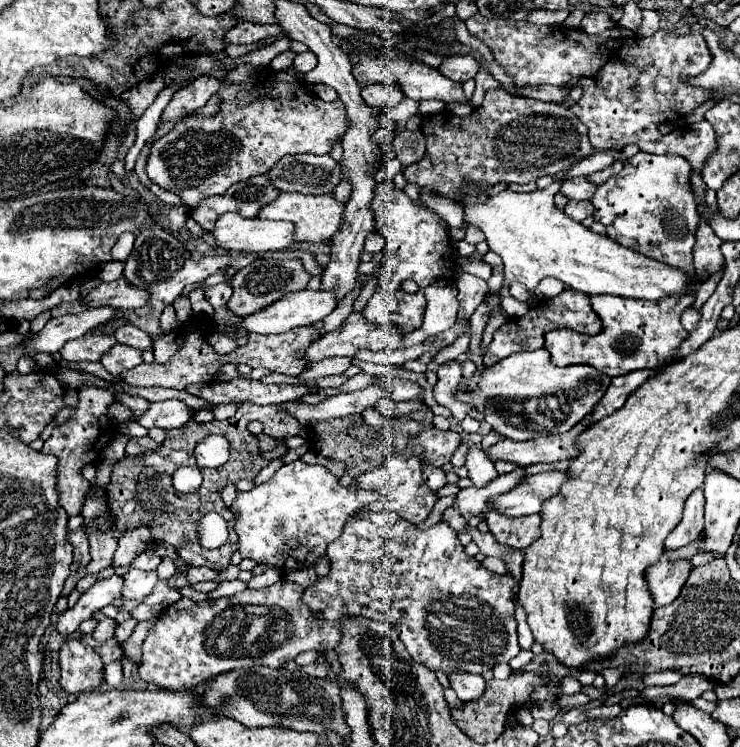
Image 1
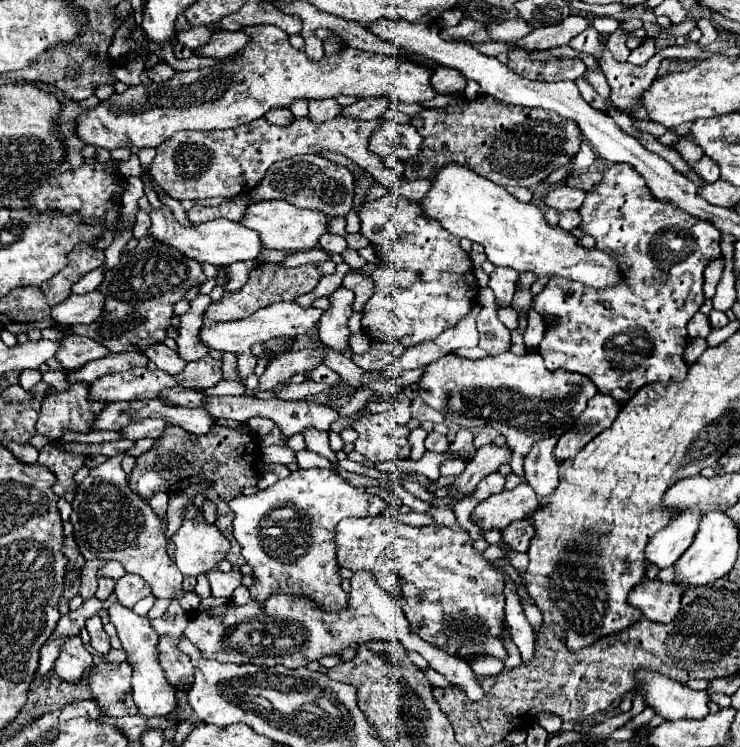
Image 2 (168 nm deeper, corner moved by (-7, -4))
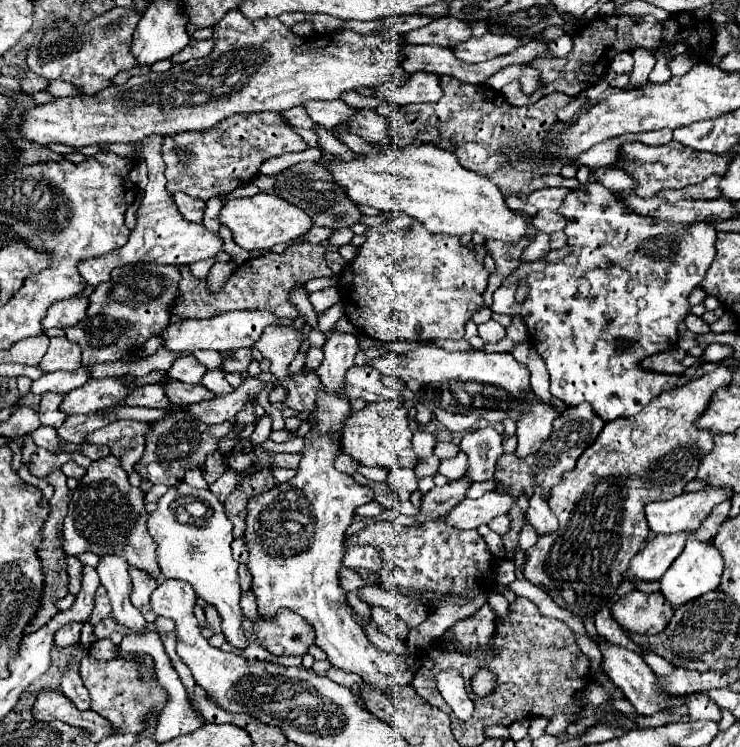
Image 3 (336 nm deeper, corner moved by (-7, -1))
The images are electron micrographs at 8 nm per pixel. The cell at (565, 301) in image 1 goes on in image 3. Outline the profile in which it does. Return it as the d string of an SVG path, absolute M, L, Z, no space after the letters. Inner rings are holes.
M488 320L486 324L480 324L480 326L478 326L478 334L480 334L480 338L488 344L488 342L500 342L500 340L504 338L506 330L504 330L504 326L500 326L498 322Z

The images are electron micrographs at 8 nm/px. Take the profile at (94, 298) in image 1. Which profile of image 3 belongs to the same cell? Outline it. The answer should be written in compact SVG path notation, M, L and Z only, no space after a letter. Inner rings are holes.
M74 296L68 300L60 300L54 302L48 308L46 318L42 320L42 328L68 328L72 324L78 324L78 320L82 320L82 316L86 316L86 308L88 308L88 298L84 296Z

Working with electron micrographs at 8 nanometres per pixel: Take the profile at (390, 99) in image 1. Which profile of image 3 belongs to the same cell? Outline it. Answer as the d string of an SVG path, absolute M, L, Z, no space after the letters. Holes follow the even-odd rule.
M306 100L306 104L302 106L316 124L326 126L326 128L344 124L346 118L354 114L354 108L350 108L342 100Z

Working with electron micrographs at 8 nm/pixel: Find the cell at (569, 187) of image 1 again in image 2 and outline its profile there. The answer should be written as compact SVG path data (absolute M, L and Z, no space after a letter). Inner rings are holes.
M562 183L560 187L556 187L548 193L544 203L558 209L558 211L566 211L566 209L580 209L584 199L586 199L586 191L576 189L576 187L568 187Z

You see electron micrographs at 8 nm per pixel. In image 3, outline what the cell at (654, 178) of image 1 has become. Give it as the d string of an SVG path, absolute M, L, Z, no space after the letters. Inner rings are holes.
M590 182L586 184L584 188L578 188L578 190L570 190L568 196L564 198L564 204L562 208L558 208L558 214L562 214L566 218L566 228L564 228L564 234L568 236L568 246L572 248L570 254L562 260L556 260L556 262L550 262L546 260L546 256L534 260L534 262L522 262L506 280L504 284L492 294L492 312L498 312L498 314L508 314L508 316L520 316L528 328L528 334L530 334L530 342L532 346L538 350L538 354L542 356L542 360L546 362L546 368L550 372L550 392L564 400L568 406L578 406L578 404L590 404L592 412L596 416L600 416L604 422L612 422L616 418L628 418L628 416L634 416L638 410L642 410L652 398L656 398L658 394L662 392L668 392L672 388L676 388L676 382L678 378L676 376L668 376L668 374L658 374L658 372L648 372L648 370L642 370L640 368L640 362L652 354L658 354L658 352L666 352L670 348L676 348L678 344L678 324L690 314L690 304L688 304L688 294L702 282L708 266L712 264L714 260L714 240L716 240L716 230L712 224L708 222L696 222L696 224L688 224L688 226L682 226L682 224L670 224L670 222L664 222L664 220L654 220L650 216L638 216L634 212L630 212L616 196L612 190L606 190L600 182ZM520 280L528 280L530 284L530 294L528 298L518 304L516 298L514 298L514 284L518 284Z

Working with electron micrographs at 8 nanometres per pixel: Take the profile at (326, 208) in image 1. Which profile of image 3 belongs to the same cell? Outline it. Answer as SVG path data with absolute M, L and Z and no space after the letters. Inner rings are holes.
M258 192L250 198L226 200L218 214L218 220L220 220L220 224L230 228L232 240L248 252L256 250L256 248L272 248L272 246L288 244L312 228L312 220L304 210L300 210L300 208L288 204L286 200L282 200L274 194L268 194L268 192Z

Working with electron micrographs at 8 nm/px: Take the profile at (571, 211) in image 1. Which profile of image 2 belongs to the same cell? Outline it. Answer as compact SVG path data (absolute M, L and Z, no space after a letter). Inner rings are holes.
M562 211L558 225L562 229L566 229L566 231L572 231L572 229L576 229L580 225L580 221L582 221L582 217L580 217L578 211Z

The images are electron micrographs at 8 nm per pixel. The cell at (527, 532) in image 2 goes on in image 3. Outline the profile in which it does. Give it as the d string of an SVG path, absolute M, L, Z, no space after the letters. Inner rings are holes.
M496 516L494 520L490 520L490 530L494 530L496 534L504 534L504 532L508 532L510 530L510 520L508 520L508 516Z

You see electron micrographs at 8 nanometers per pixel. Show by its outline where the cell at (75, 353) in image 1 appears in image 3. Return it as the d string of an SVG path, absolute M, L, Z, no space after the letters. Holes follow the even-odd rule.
M50 338L48 352L40 360L38 368L42 372L56 372L56 370L76 370L82 366L80 362L80 348L70 342L68 338Z

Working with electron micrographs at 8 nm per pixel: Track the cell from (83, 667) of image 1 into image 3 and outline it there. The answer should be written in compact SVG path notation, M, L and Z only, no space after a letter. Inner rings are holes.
M70 622L62 628L58 628L56 634L54 634L56 646L66 648L66 646L72 646L72 644L80 642L80 628L82 628L82 622Z

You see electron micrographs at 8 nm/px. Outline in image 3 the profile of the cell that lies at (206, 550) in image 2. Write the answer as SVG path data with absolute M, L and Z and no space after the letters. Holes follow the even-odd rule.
M180 482L158 500L156 510L148 516L148 532L158 544L158 564L164 574L164 578L176 578L192 584L196 594L204 598L208 604L212 604L218 614L222 616L222 634L226 636L226 642L230 642L234 648L244 650L248 646L248 638L244 632L244 614L240 608L240 582L238 582L238 562L232 558L232 524L224 514L224 504L210 492L210 490L200 490L194 486L188 486L186 482Z

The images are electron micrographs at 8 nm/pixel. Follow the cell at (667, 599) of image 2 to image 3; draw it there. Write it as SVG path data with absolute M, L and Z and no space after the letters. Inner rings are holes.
M634 590L612 606L612 618L634 634L660 634L670 622L674 610L668 608L660 594L644 594Z

